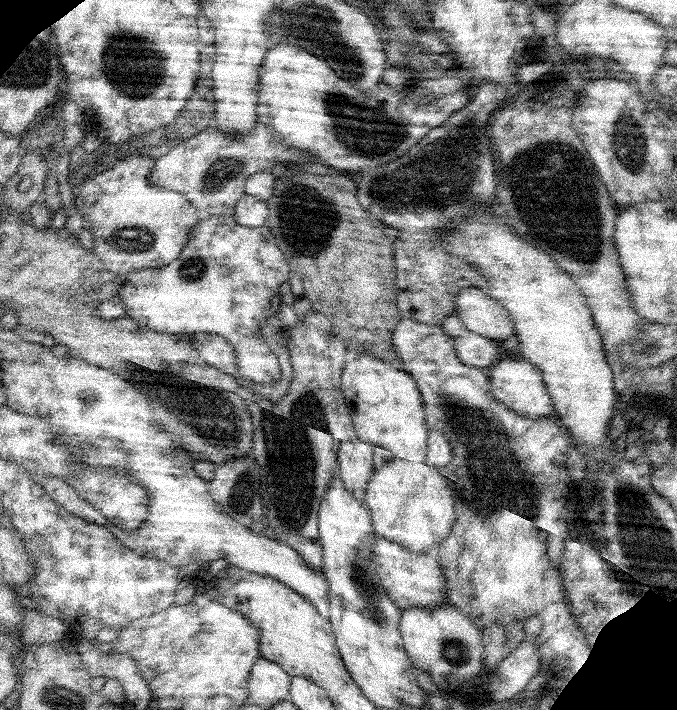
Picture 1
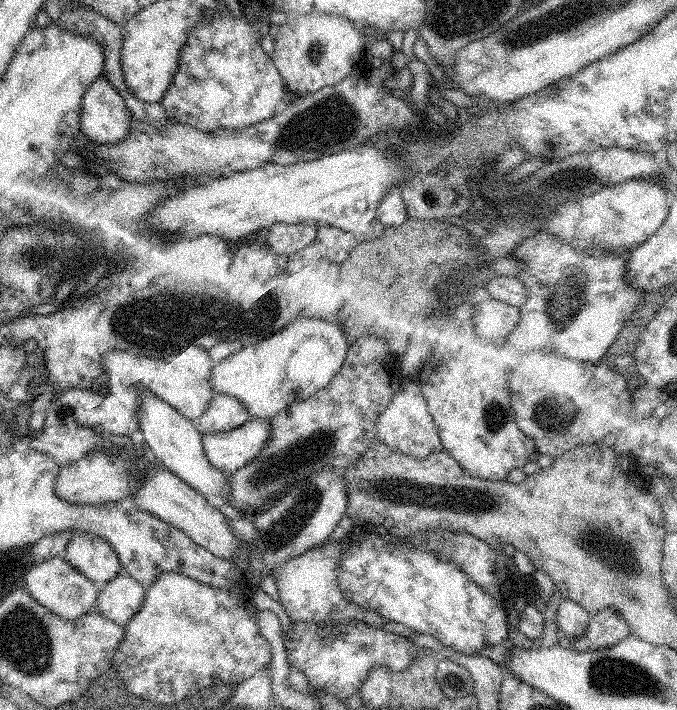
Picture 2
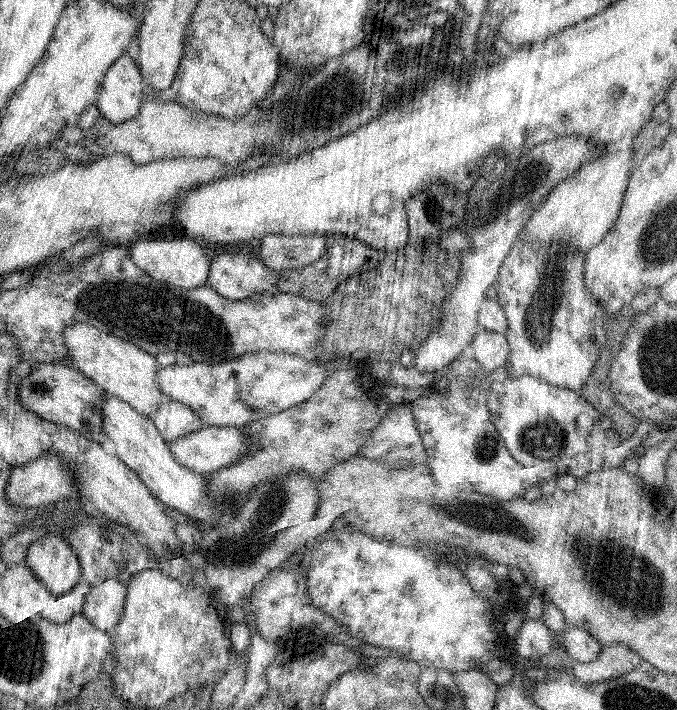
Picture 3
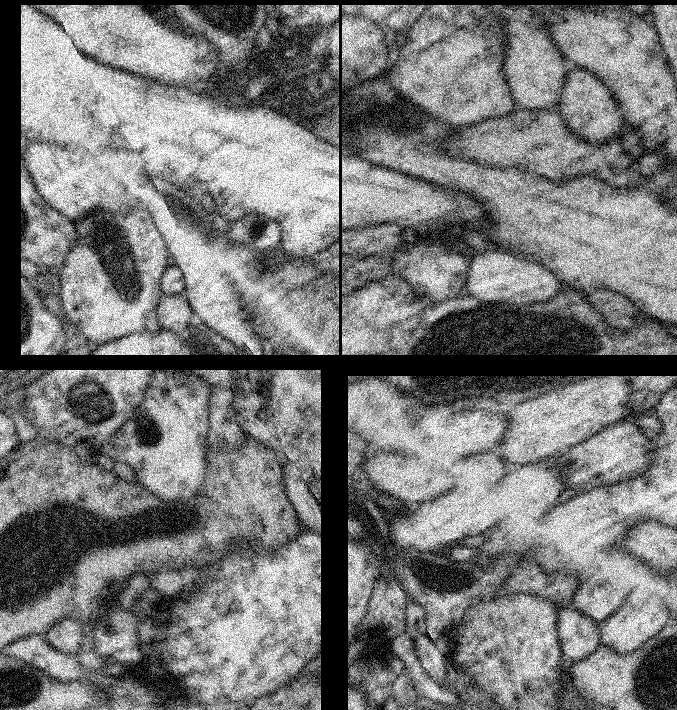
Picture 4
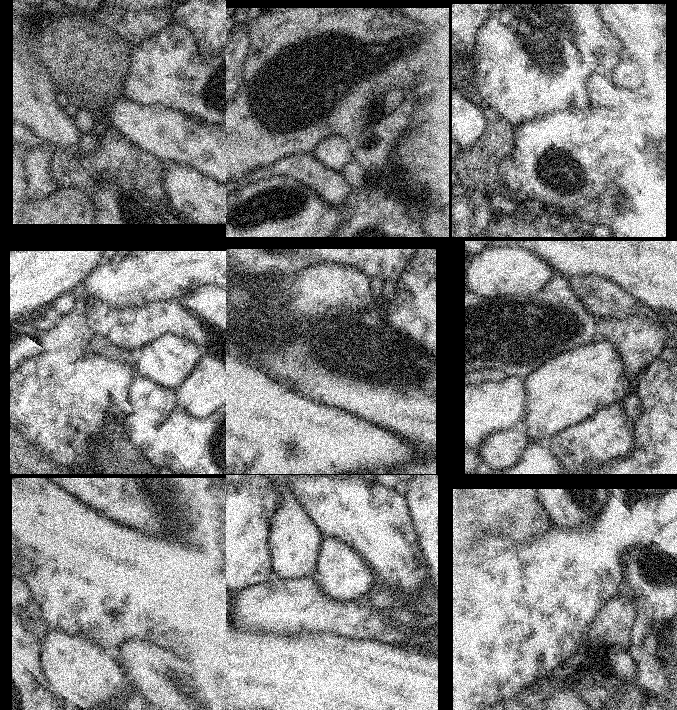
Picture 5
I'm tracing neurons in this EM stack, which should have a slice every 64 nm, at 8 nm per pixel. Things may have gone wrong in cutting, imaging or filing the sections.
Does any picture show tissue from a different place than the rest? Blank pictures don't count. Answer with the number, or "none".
none

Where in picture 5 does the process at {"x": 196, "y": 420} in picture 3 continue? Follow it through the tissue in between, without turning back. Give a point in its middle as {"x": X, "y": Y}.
{"x": 502, "y": 450}

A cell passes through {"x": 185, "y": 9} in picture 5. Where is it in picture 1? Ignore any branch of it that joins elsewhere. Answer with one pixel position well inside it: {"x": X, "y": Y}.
{"x": 478, "y": 352}

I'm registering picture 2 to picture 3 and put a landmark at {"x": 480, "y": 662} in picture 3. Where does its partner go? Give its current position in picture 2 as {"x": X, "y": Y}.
{"x": 488, "y": 645}

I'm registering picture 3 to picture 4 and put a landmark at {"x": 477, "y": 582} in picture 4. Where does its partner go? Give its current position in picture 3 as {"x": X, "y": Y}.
{"x": 196, "y": 559}

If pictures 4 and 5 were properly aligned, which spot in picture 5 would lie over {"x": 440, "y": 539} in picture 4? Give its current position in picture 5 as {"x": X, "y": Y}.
{"x": 19, "y": 301}

